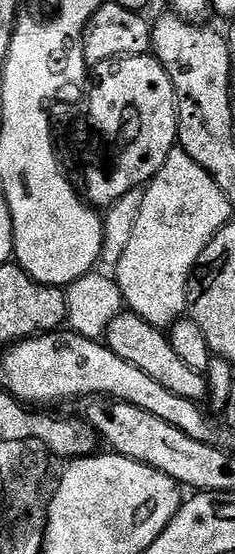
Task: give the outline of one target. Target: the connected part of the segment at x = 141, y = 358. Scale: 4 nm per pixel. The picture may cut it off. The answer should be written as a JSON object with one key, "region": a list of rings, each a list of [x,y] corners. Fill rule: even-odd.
{"region":[[[122,312],[109,325],[103,342],[111,352],[115,352],[115,356],[119,356],[119,360],[127,360],[127,364],[131,364],[131,368],[139,368],[139,372],[147,372],[147,376],[151,376],[155,384],[163,384],[167,392],[175,392],[175,396],[183,396],[198,404],[208,399],[209,384],[204,374],[195,372],[195,368],[187,368],[187,364],[183,364],[183,360],[179,360],[179,356],[171,348],[168,333],[147,324],[138,314]]]}

